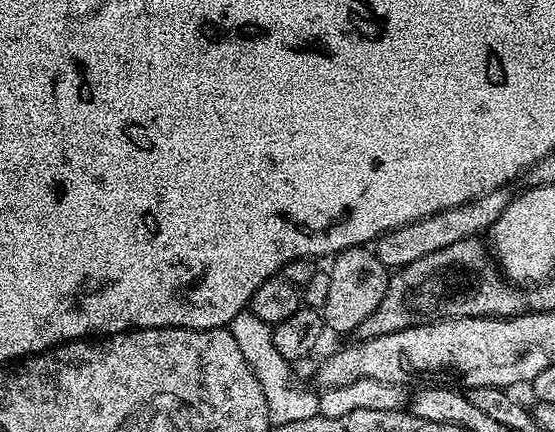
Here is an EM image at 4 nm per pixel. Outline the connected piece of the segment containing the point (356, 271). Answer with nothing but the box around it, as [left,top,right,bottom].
[322,246,389,335]

